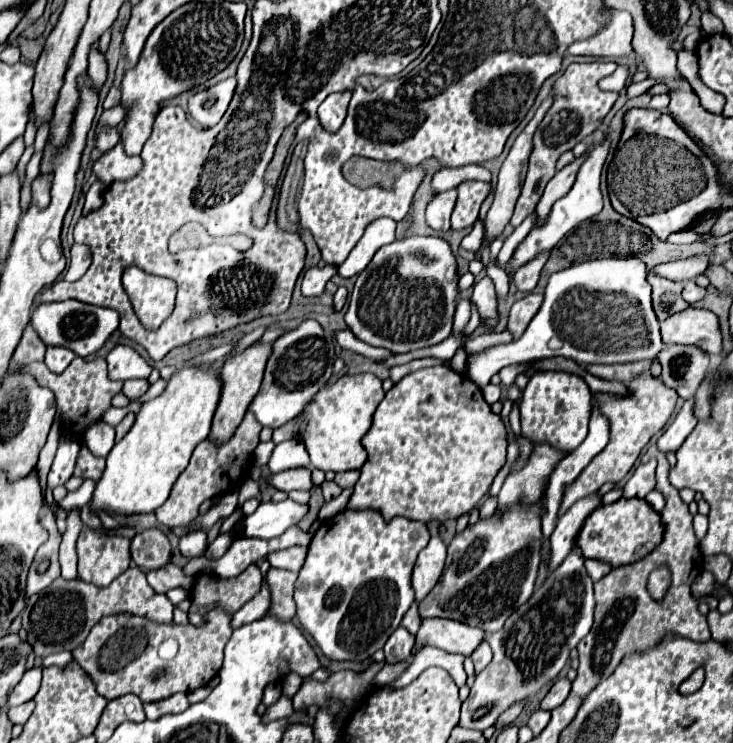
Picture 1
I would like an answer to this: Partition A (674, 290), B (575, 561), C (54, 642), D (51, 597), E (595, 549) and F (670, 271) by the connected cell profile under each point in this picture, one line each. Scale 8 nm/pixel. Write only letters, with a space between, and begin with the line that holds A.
A
B
C D
E
F

